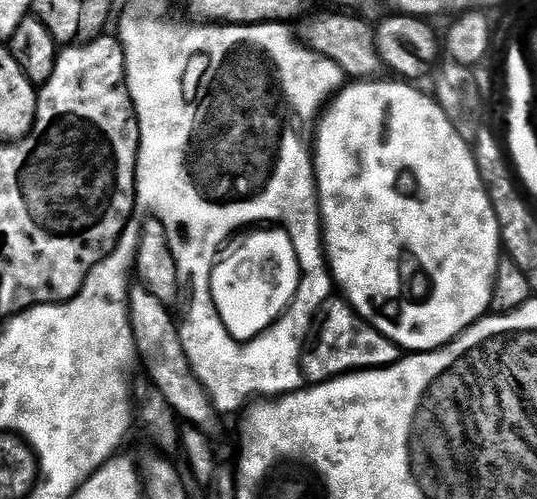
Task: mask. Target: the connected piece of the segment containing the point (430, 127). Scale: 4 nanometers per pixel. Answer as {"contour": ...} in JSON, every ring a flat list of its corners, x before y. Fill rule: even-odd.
{"contour":[[354,81,343,86,338,92,336,98,325,108,324,114,321,116,320,122,316,127,316,142,312,147,314,157,314,178,318,180,318,209,322,213,322,233,324,236,324,250,326,252,326,261,330,268,330,273,335,284,342,286,341,294,347,303,357,311,360,318,371,323,380,333,384,333,384,337,388,337,403,352,417,353,420,351,437,351,438,348,451,343,457,335,469,329,469,327,478,322,490,311,490,302,492,301,492,289,494,288,494,278,496,277,496,269,498,268,498,260,503,254,502,230,498,227,498,218,494,212,494,206,490,203,490,195,486,192,486,186,482,183,482,174,478,171,478,160,475,152,472,150,471,144,467,140,460,137,460,133,456,133,456,129,452,125,452,121,448,121,448,117,444,113,444,109,440,109,437,98,425,95,422,91,417,91,417,86,411,85,406,81,394,81,398,83,374,83,378,81]]}

